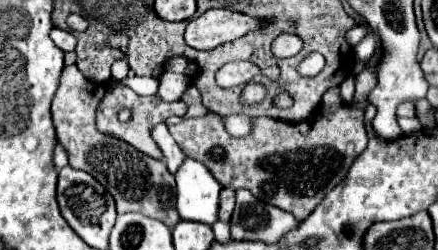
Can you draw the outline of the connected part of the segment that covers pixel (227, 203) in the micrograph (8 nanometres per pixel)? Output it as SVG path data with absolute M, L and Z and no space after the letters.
M223 189L221 191L221 203L219 203L219 219L229 221L231 213L235 207L235 191L233 189Z

